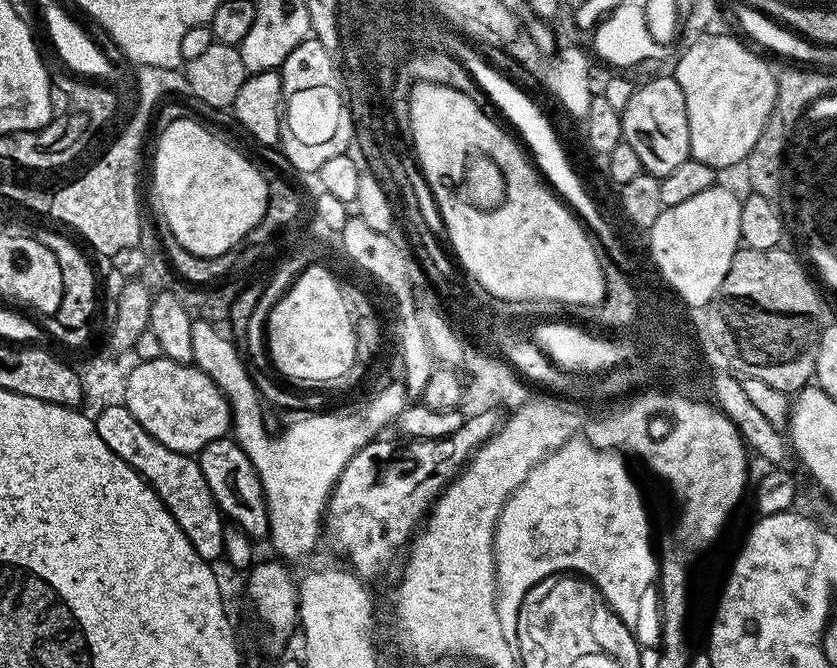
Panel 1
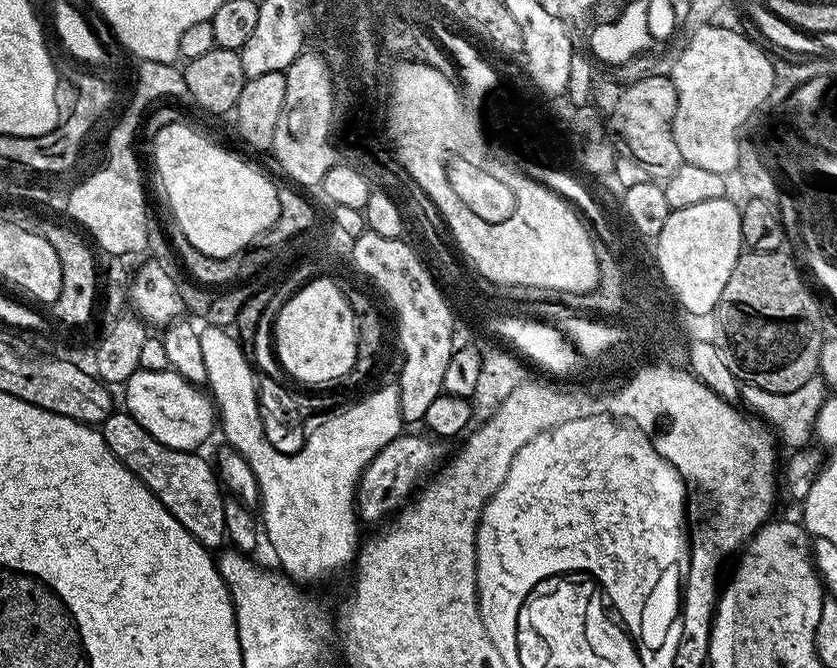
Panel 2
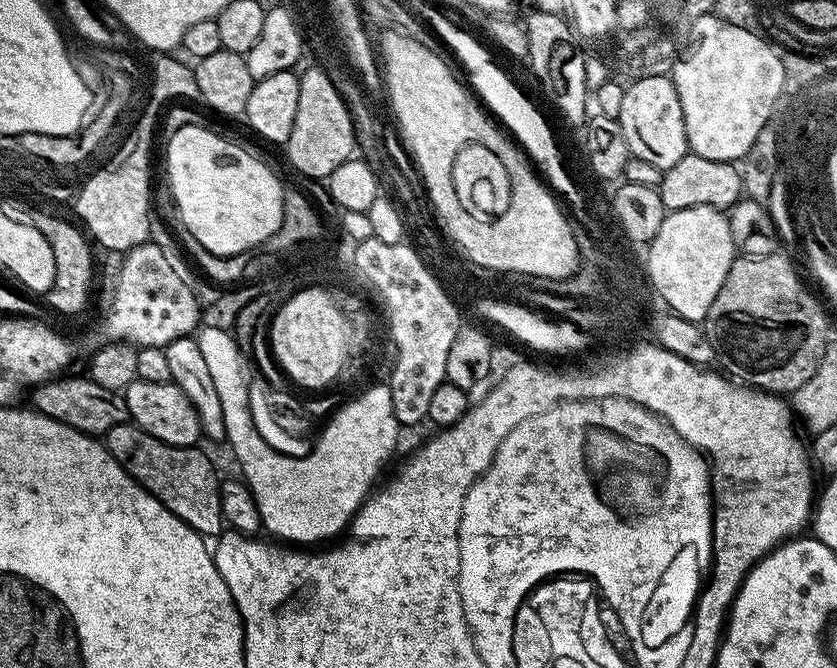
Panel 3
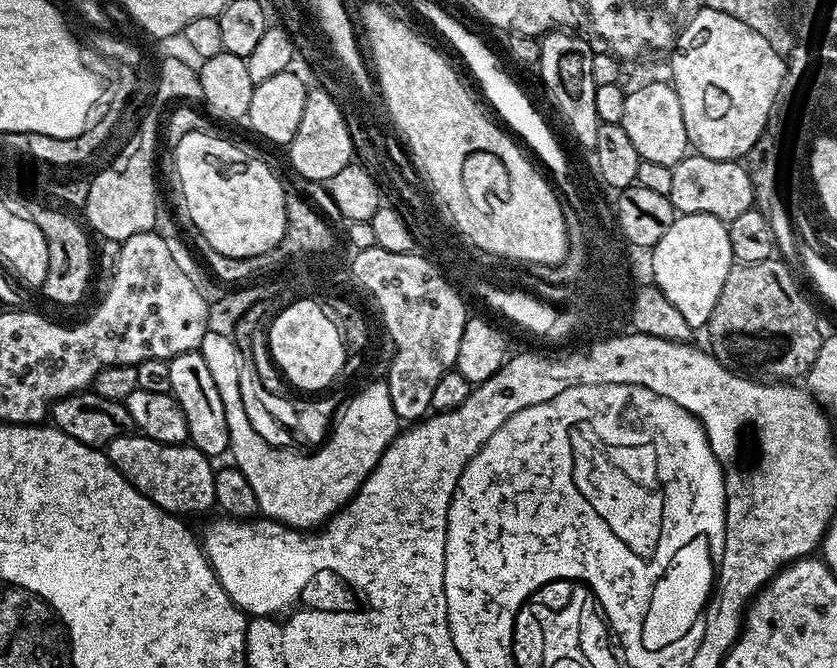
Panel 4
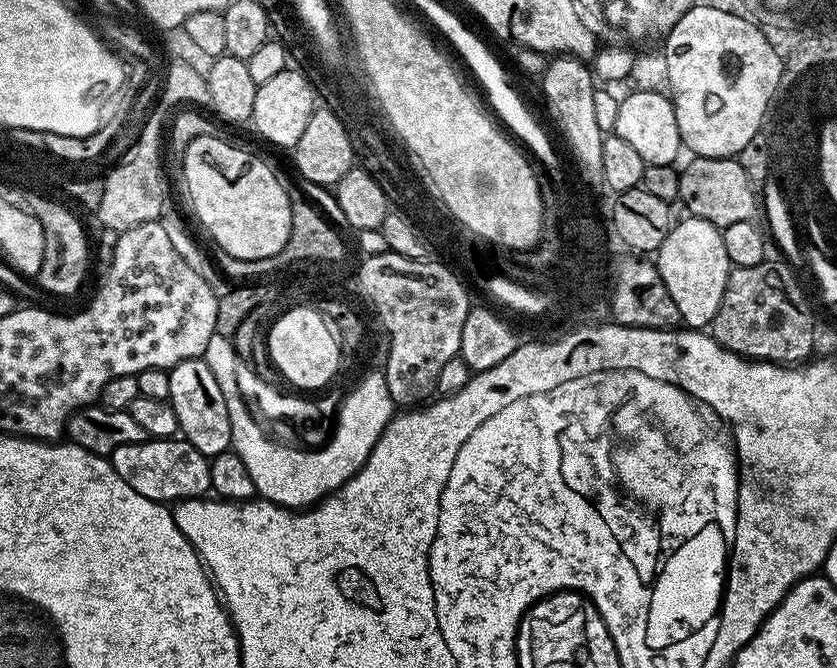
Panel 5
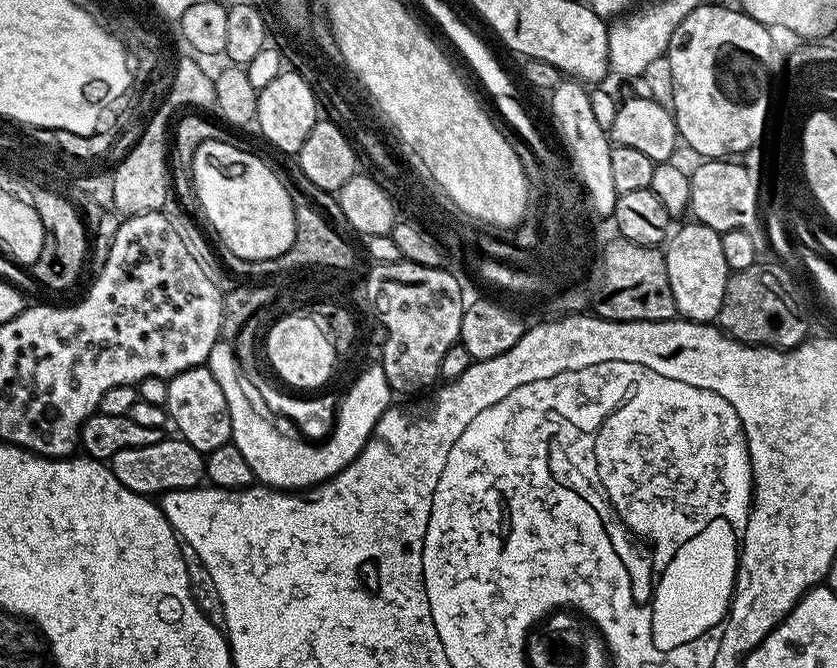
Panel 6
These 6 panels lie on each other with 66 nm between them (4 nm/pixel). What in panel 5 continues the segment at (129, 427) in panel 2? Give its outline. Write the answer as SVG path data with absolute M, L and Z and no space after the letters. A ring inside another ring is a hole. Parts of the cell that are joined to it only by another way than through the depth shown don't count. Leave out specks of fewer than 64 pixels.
M149 438L130 446L118 446L110 459L122 482L138 490L138 494L149 502L204 498L209 495L212 486L209 457L199 453L185 438Z

